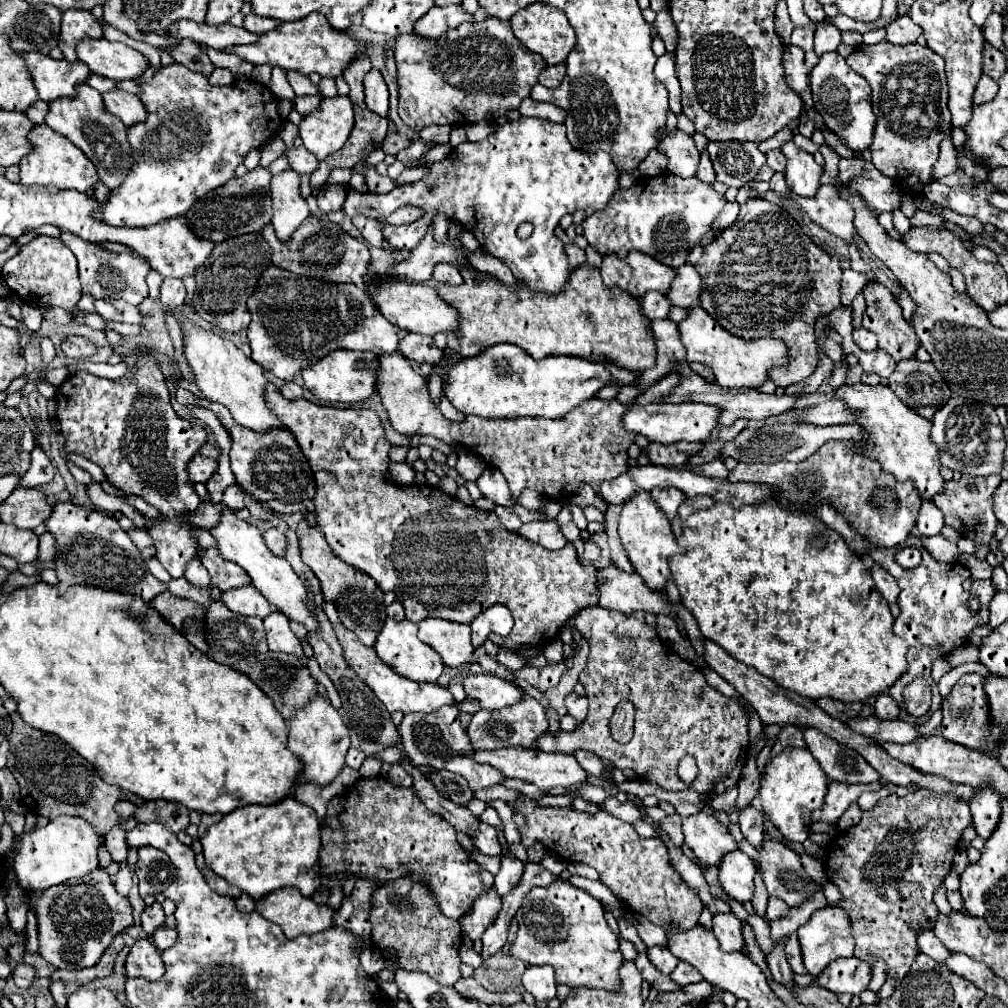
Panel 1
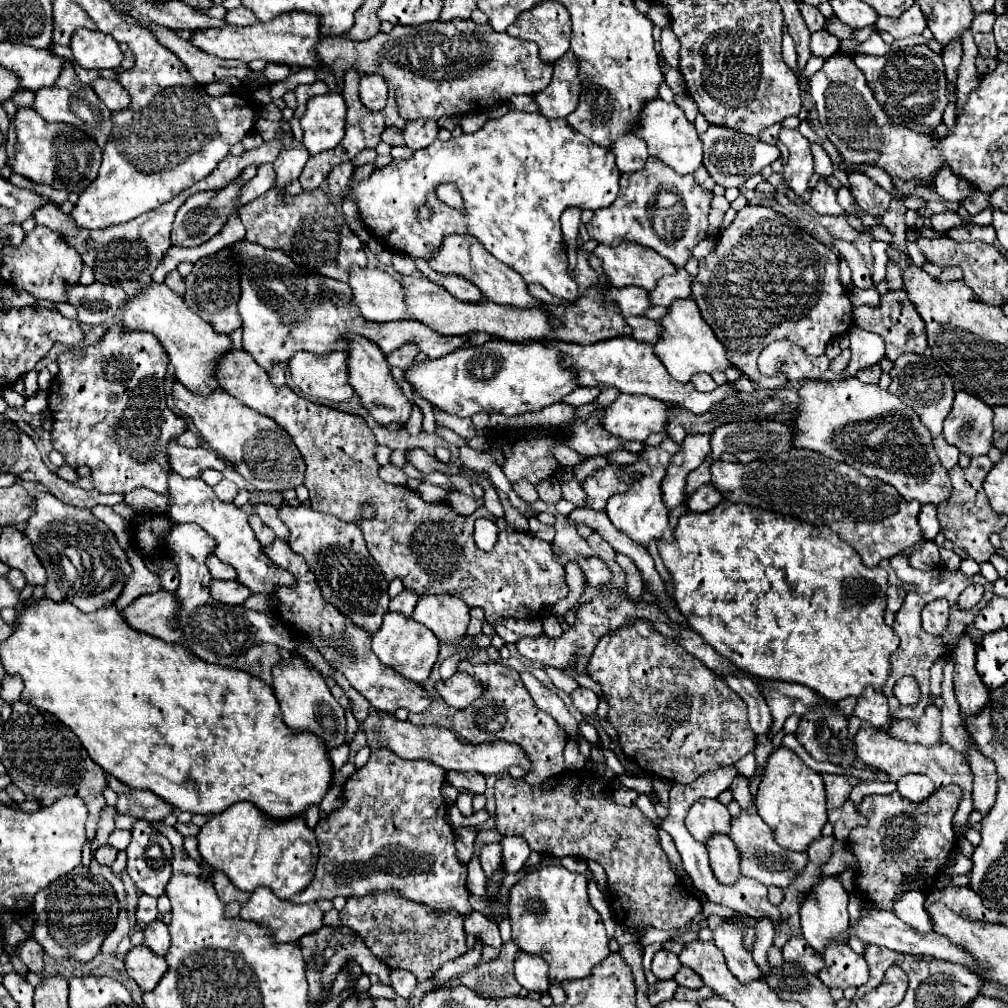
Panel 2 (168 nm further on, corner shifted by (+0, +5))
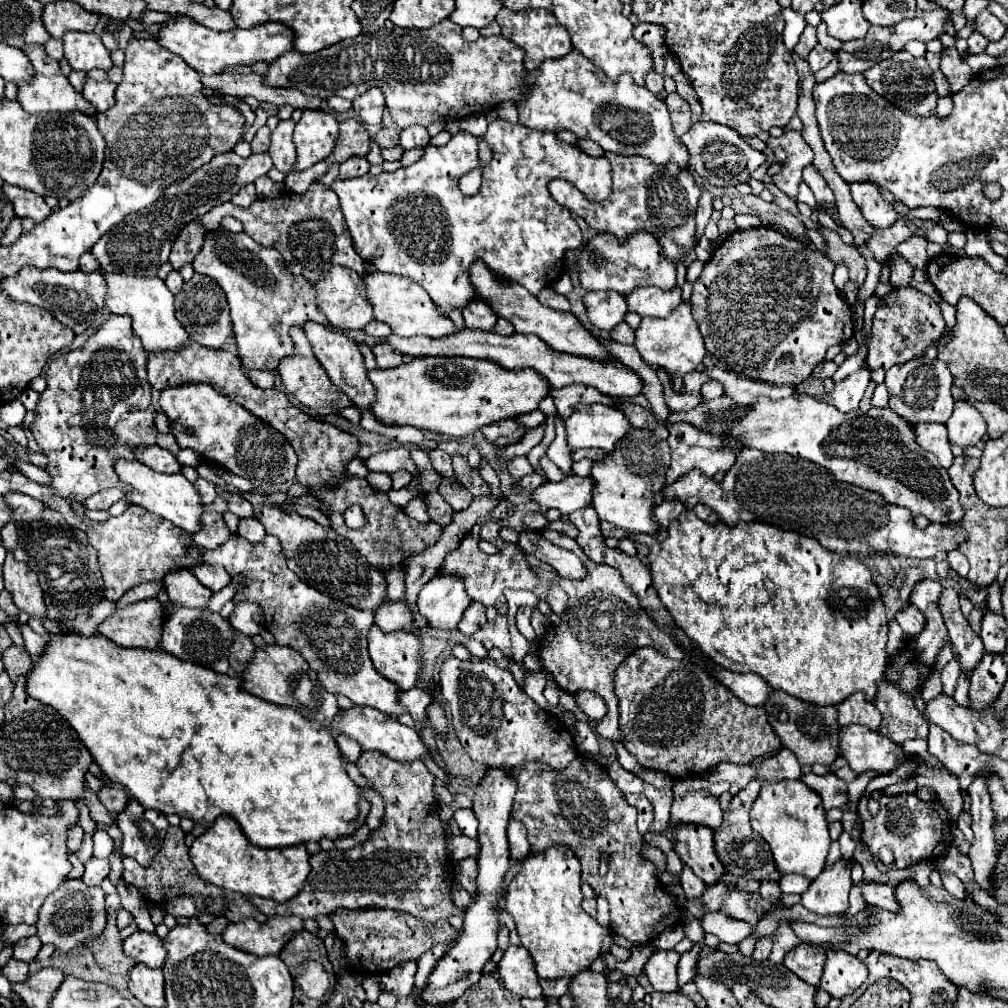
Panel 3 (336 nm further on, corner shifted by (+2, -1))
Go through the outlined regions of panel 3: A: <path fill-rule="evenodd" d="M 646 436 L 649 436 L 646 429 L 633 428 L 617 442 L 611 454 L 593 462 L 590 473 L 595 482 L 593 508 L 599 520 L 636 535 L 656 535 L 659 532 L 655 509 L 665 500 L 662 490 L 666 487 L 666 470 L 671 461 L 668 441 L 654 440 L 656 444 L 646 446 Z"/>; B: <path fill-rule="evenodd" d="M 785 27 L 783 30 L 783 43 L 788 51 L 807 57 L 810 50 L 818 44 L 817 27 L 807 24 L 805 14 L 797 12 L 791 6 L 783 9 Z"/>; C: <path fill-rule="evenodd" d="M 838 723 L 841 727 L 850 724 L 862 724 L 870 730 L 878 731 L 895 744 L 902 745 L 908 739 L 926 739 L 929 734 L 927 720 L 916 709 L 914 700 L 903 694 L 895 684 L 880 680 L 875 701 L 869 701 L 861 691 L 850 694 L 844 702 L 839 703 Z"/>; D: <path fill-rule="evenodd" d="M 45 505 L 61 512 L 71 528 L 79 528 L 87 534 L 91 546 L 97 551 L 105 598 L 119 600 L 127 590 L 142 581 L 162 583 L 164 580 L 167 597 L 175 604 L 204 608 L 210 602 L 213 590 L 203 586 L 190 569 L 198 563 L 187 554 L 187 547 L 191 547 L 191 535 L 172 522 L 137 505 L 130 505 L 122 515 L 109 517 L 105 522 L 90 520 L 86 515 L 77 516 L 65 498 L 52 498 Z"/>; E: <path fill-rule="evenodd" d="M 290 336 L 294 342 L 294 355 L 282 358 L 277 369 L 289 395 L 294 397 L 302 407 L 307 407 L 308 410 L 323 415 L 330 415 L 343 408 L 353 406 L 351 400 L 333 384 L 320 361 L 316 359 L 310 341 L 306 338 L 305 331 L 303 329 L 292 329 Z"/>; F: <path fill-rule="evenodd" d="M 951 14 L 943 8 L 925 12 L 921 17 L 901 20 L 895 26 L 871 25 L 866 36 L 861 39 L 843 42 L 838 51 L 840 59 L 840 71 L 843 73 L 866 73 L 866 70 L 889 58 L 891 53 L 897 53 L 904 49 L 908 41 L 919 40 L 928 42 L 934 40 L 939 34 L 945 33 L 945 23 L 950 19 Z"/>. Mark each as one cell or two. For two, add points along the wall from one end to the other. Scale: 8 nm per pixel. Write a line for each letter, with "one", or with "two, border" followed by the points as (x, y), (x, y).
A: one
B: two, border (807, 24), (799, 34), (792, 51)
C: two, border (873, 701), (872, 703), (881, 714), (878, 730)
D: two, border (189, 568), (174, 569), (164, 579)
E: one
F: one

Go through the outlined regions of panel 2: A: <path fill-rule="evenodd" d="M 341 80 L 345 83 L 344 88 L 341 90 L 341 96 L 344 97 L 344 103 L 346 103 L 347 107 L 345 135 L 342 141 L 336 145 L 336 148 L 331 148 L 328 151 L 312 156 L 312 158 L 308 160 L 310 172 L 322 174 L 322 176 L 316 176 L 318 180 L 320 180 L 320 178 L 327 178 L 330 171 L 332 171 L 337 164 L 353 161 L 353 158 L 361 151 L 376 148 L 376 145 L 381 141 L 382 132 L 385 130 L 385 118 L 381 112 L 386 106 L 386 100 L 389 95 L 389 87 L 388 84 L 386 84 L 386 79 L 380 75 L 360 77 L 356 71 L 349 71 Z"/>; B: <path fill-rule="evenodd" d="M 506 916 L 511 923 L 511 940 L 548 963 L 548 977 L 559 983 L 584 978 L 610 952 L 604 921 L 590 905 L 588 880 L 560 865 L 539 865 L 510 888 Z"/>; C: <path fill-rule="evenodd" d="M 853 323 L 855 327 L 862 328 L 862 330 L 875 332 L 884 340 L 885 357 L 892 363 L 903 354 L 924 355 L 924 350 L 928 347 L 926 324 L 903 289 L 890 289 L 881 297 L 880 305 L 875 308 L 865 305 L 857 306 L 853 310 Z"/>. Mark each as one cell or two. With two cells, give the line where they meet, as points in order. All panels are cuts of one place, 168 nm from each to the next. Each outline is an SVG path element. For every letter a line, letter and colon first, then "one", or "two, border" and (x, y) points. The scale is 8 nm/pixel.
A: two, border (360, 77), (357, 88), (359, 100), (372, 111), (380, 113)
B: one
C: one

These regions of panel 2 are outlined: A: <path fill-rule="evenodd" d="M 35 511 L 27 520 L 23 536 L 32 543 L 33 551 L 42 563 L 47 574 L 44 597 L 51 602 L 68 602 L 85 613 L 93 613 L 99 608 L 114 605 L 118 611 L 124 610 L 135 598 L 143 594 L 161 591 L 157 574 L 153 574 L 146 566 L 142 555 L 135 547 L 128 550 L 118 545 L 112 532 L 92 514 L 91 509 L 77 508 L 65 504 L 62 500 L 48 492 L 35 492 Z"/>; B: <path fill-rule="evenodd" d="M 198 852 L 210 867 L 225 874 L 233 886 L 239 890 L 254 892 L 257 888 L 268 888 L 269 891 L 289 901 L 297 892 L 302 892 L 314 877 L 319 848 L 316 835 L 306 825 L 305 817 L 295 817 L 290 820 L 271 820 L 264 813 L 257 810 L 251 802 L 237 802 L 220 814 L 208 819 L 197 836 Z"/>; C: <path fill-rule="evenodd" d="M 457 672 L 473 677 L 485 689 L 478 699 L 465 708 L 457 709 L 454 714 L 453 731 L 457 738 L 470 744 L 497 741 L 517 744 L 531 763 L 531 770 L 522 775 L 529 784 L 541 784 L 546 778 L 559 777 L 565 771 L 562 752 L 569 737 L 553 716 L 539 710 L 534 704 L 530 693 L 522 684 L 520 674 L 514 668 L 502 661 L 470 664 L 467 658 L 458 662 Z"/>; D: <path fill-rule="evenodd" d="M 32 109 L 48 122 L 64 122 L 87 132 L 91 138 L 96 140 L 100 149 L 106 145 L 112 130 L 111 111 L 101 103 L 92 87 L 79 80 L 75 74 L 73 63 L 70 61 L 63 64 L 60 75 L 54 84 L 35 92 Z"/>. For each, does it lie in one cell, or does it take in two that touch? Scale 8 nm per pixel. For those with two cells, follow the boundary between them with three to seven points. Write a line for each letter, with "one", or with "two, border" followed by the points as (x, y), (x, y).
A: two, border (125, 551), (127, 562), (131, 568), (119, 594), (113, 600), (113, 604)
B: one
C: one
D: one

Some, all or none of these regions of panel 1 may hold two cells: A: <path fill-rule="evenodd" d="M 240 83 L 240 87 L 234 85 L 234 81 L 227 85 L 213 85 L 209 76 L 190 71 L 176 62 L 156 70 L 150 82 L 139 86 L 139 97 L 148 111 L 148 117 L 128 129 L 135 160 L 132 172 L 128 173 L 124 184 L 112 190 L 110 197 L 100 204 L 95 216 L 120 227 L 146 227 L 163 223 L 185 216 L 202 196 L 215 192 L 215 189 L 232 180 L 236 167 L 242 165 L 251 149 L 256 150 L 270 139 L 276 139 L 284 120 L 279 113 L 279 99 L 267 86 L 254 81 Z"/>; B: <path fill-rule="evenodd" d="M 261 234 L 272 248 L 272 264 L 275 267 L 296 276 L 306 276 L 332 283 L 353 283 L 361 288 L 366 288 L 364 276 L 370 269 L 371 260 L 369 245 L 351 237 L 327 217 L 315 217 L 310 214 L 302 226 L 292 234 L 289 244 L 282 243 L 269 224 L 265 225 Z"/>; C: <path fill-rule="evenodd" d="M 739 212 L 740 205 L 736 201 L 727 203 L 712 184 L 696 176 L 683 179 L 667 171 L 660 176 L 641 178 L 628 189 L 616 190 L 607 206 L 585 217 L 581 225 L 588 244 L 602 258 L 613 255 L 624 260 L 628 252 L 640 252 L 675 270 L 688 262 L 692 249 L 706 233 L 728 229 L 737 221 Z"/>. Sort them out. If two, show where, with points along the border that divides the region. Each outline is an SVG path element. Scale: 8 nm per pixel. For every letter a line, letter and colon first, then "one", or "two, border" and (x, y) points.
A: one
B: one
C: two, border (727, 203), (714, 219), (711, 225), (713, 229)

